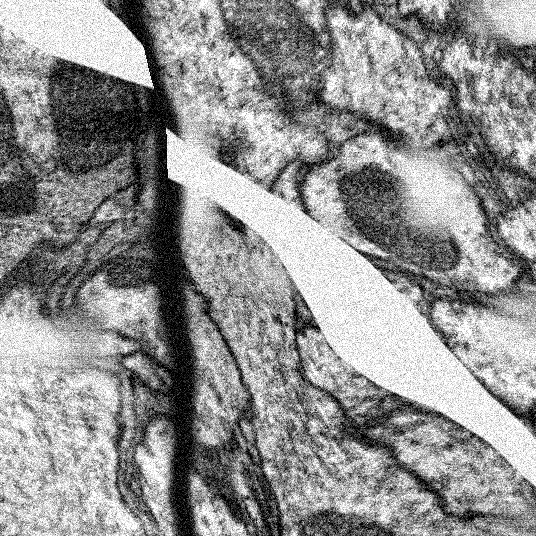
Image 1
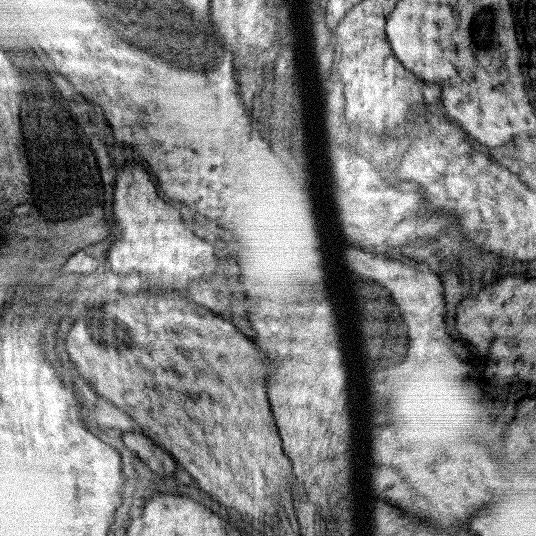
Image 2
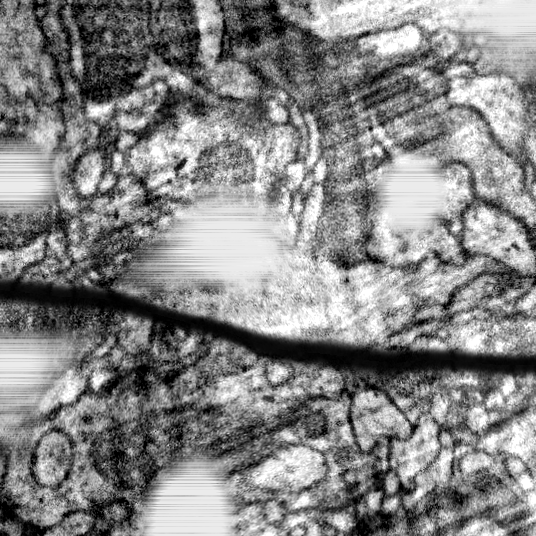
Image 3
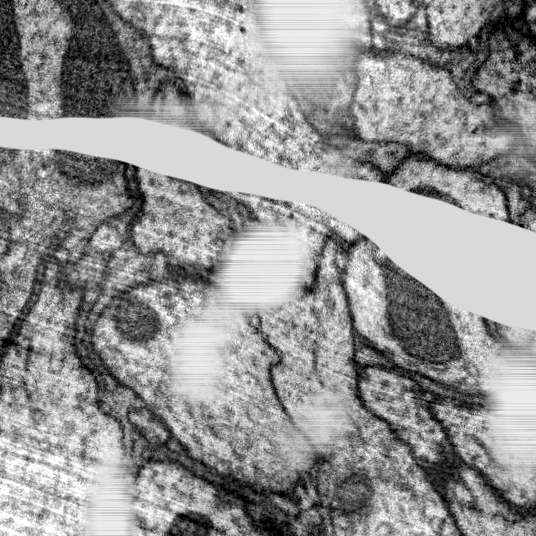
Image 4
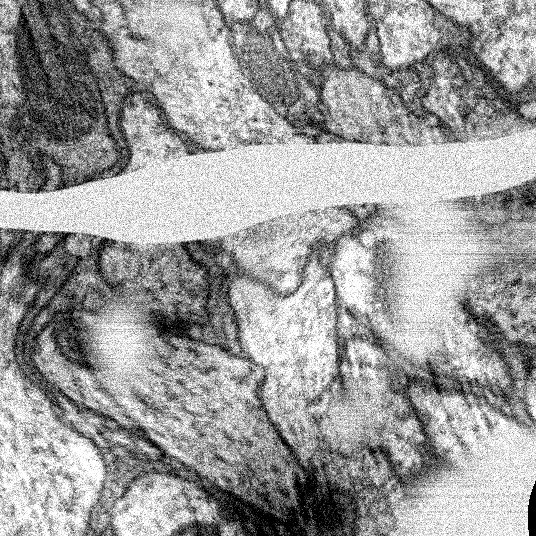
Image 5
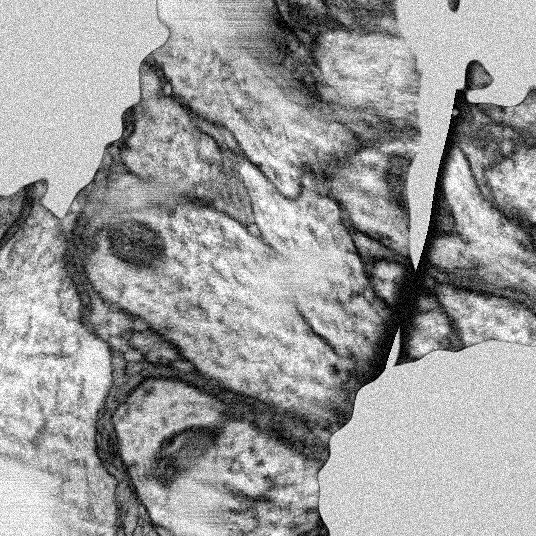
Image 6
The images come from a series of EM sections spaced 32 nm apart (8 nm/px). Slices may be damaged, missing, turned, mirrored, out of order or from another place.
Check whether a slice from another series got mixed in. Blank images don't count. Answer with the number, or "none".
3

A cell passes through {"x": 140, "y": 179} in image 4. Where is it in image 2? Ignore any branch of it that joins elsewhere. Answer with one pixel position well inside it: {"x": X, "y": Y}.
{"x": 152, "y": 244}

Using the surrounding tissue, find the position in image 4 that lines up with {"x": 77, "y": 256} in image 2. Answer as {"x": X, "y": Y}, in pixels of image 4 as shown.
{"x": 100, "y": 229}

